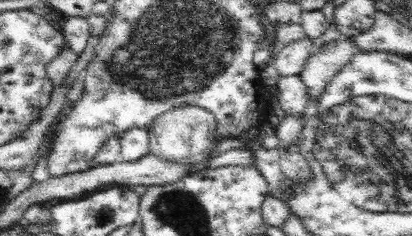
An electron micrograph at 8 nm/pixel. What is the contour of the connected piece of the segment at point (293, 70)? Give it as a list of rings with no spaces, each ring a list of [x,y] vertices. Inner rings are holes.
[[[307,38],[292,41],[280,51],[276,51],[272,62],[279,78],[298,76],[302,71],[302,67],[306,65],[306,59],[310,57],[313,51],[312,41]]]

